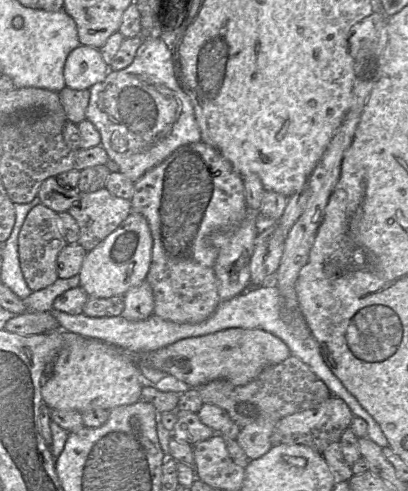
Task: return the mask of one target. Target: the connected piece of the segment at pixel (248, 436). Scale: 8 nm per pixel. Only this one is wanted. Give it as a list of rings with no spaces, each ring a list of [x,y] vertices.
[[[259,419],[241,428],[236,441],[249,460],[262,457],[272,448],[271,435],[277,423],[274,419]]]

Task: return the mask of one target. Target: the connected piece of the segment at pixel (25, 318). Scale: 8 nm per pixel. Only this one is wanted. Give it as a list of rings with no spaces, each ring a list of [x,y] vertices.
[[[25,312],[9,319],[4,330],[22,336],[48,333],[62,329],[51,312]]]

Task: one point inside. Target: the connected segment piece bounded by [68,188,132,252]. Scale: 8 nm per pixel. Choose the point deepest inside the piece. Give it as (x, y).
(97, 214)

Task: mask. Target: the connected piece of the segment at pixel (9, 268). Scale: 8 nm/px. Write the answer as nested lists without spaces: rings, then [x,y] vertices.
[[[36,196],[30,203],[15,204],[15,223],[2,248],[1,284],[7,286],[22,300],[26,299],[32,291],[27,286],[21,271],[18,235],[28,212],[40,203],[40,198]]]

